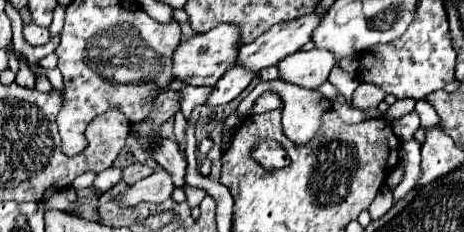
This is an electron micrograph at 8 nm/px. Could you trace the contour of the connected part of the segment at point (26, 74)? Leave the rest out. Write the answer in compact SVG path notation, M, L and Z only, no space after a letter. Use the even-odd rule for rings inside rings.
M20 54L20 70L18 70L18 76L16 76L16 82L18 84L22 84L22 86L28 86L28 88L34 88L34 80L36 80L36 76L34 76L34 72L28 68L28 60L26 60L26 56L24 54Z

